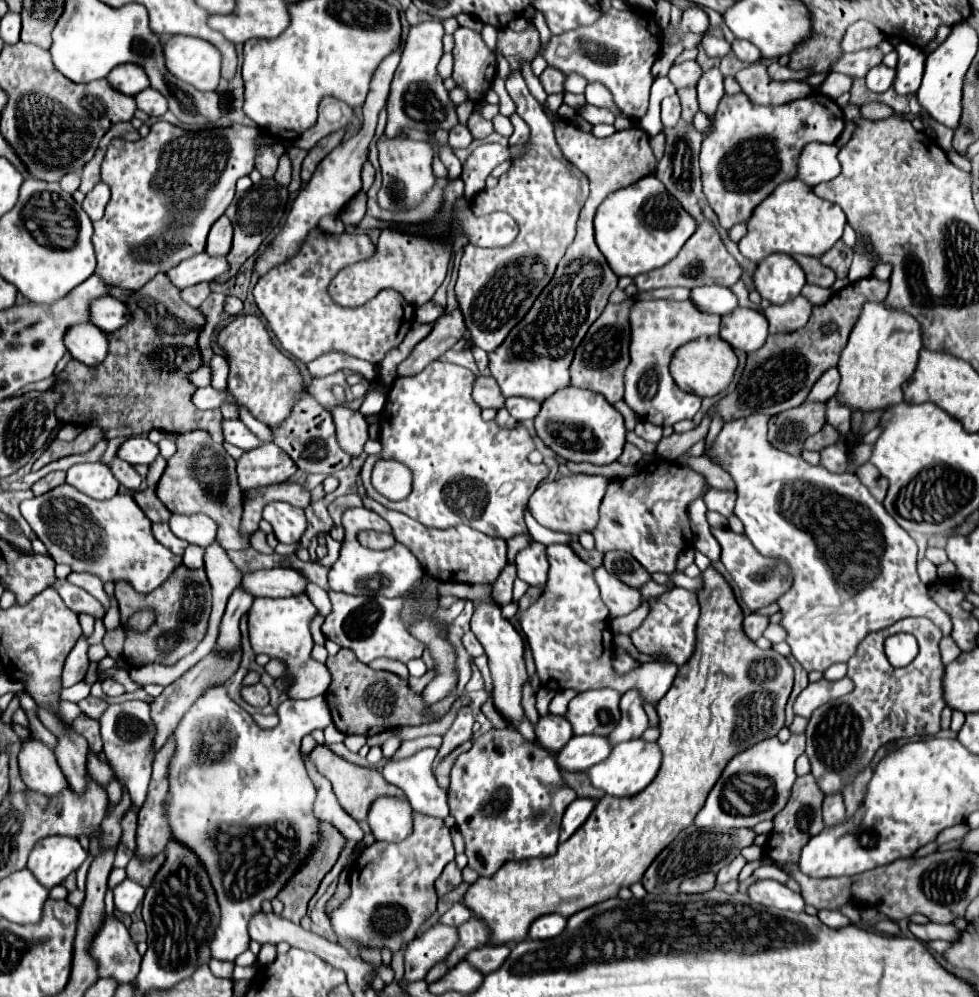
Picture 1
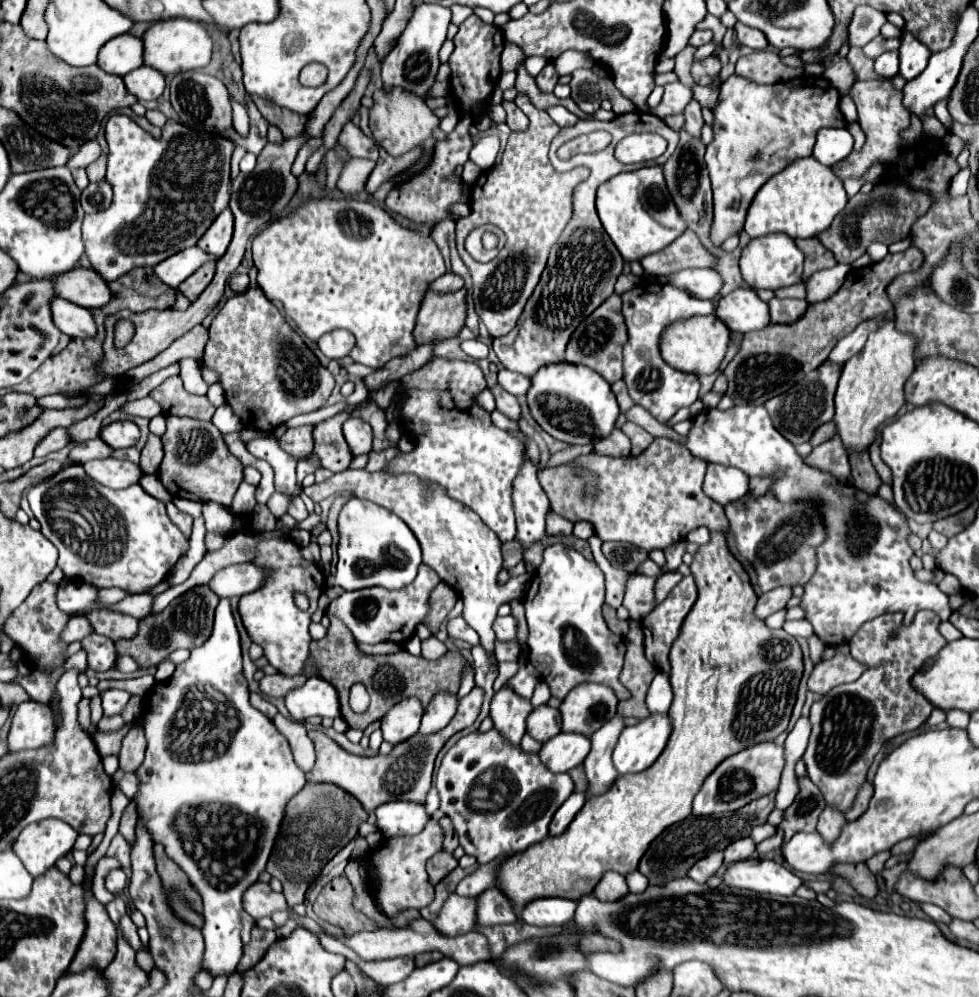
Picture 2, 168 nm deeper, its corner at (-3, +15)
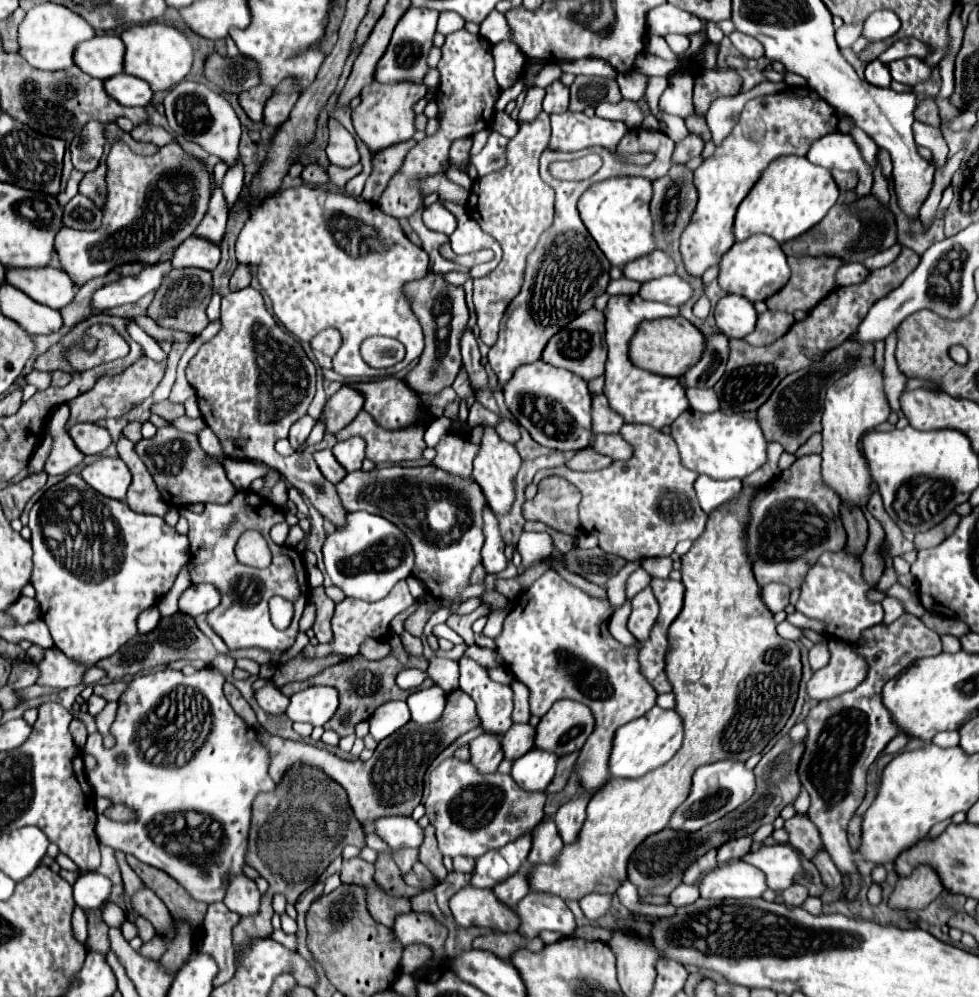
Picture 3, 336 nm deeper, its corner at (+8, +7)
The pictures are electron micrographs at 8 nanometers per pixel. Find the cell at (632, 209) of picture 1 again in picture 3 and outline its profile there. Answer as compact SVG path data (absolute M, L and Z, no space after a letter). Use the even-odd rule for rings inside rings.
M608 178L592 184L578 202L578 212L598 248L612 266L626 266L630 260L654 252L656 240L652 238L652 182L648 178Z

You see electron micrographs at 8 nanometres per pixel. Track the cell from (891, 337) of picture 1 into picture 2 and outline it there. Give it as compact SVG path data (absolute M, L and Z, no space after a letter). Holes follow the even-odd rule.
M885 322L879 326L875 334L869 336L863 350L845 362L835 394L835 416L833 416L837 434L845 450L865 452L875 440L877 426L893 418L905 404L903 386L915 370L913 344L915 338L911 334L901 334L895 330L893 322Z

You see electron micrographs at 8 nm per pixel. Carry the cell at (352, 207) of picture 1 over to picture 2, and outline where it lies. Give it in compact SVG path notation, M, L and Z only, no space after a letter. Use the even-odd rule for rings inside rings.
M353 158L349 164L345 164L345 168L339 176L337 188L347 196L355 194L355 192L361 192L365 188L367 176L371 172L371 164L375 168L375 162L371 162L371 160Z

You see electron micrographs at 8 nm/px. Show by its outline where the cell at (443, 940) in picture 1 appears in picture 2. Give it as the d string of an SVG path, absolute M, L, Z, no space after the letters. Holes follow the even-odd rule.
M451 894L433 924L445 936L459 936L475 928L475 916L477 916L477 898Z

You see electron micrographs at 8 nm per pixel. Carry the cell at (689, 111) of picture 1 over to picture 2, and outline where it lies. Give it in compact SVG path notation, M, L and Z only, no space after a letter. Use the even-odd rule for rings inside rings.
M691 100L691 102L687 104L687 108L685 108L683 114L685 114L685 130L687 130L691 136L699 138L699 136L701 136L701 128L703 128L703 124L705 124L703 114L701 114L701 104L699 104L697 100Z

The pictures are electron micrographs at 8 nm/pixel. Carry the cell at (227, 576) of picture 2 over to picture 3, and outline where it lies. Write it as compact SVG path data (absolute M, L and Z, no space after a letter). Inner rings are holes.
M192 584L184 594L180 596L180 612L186 612L190 616L208 614L212 608L220 604L220 590L212 588L212 584Z

